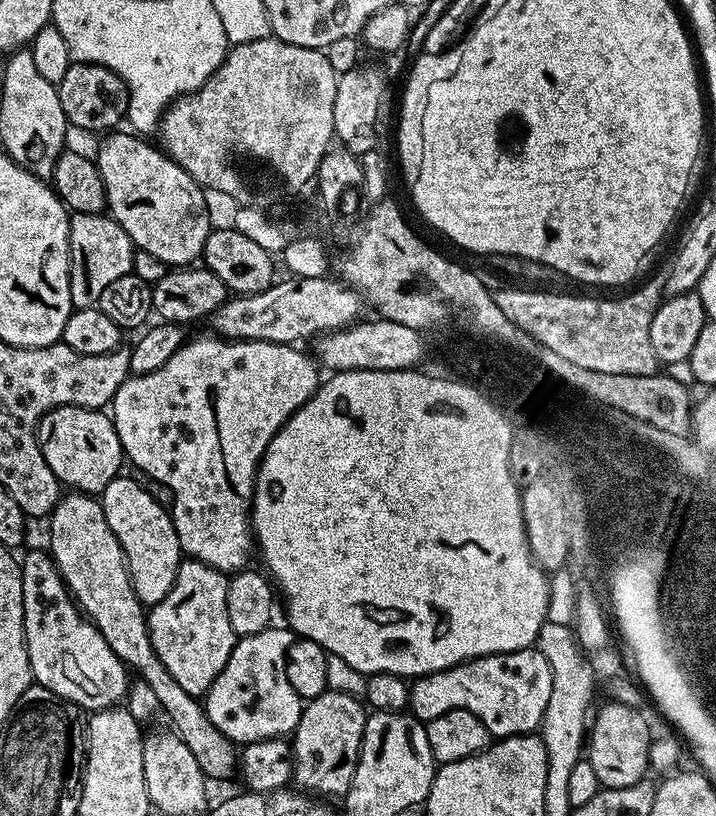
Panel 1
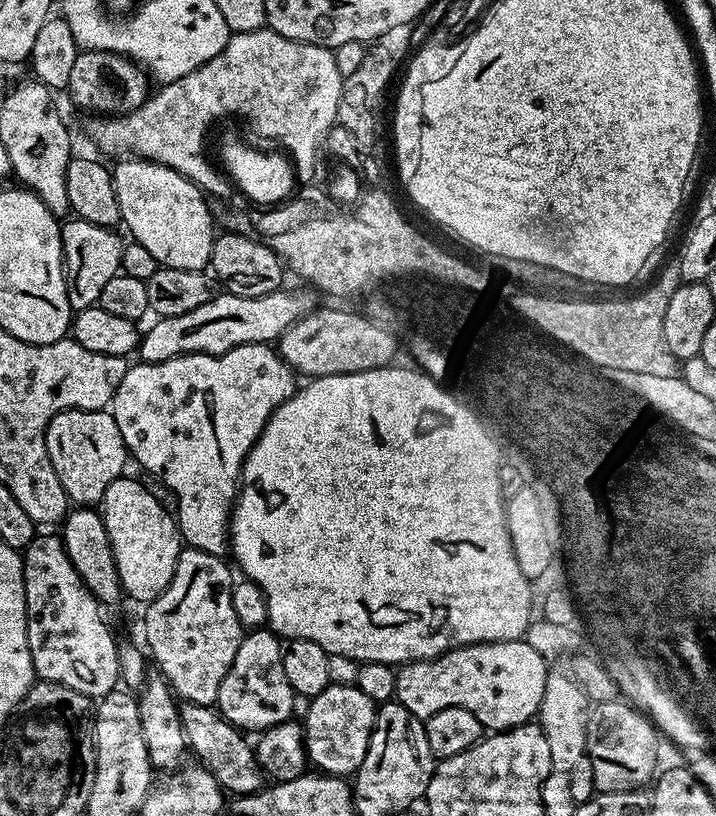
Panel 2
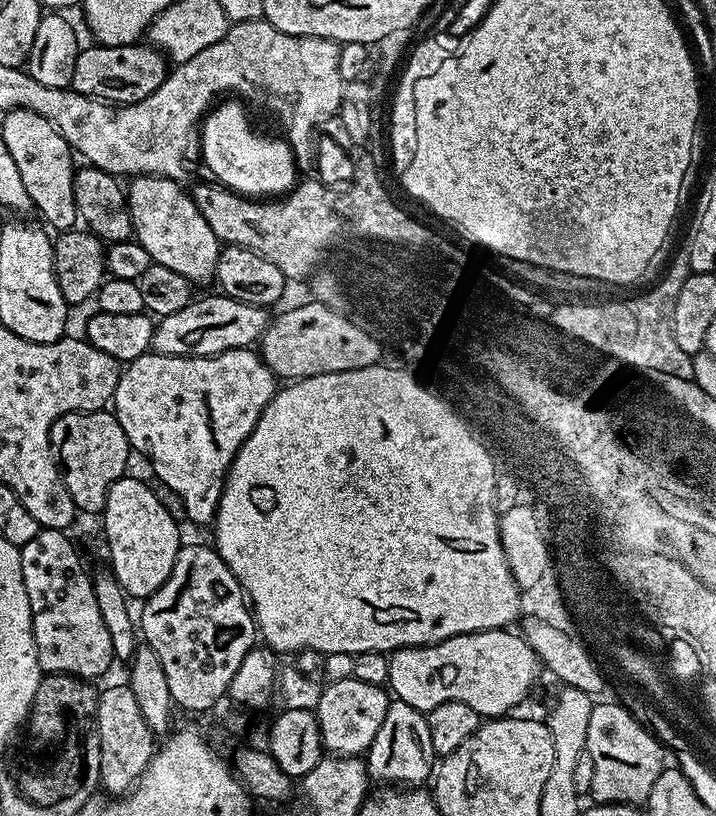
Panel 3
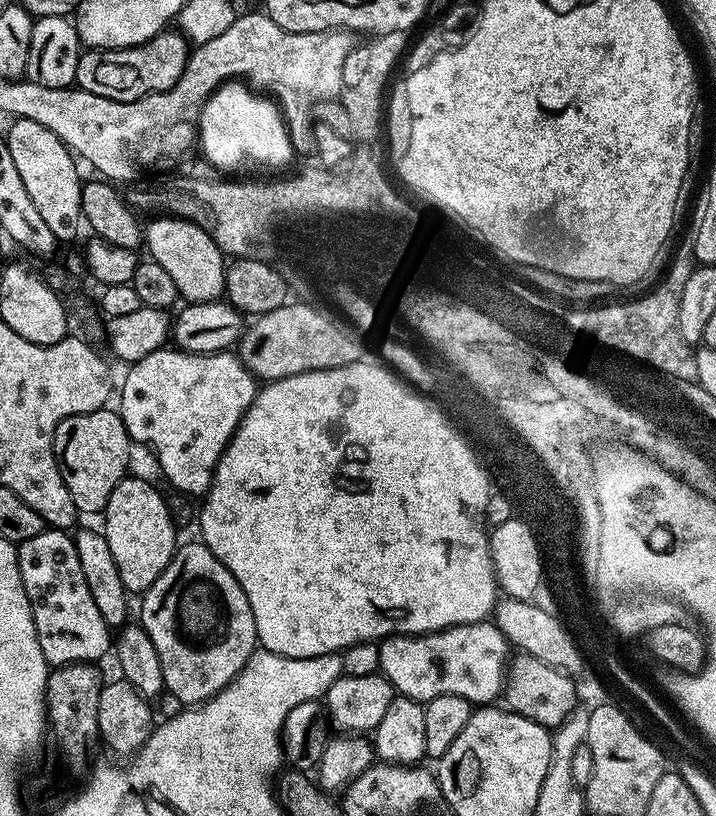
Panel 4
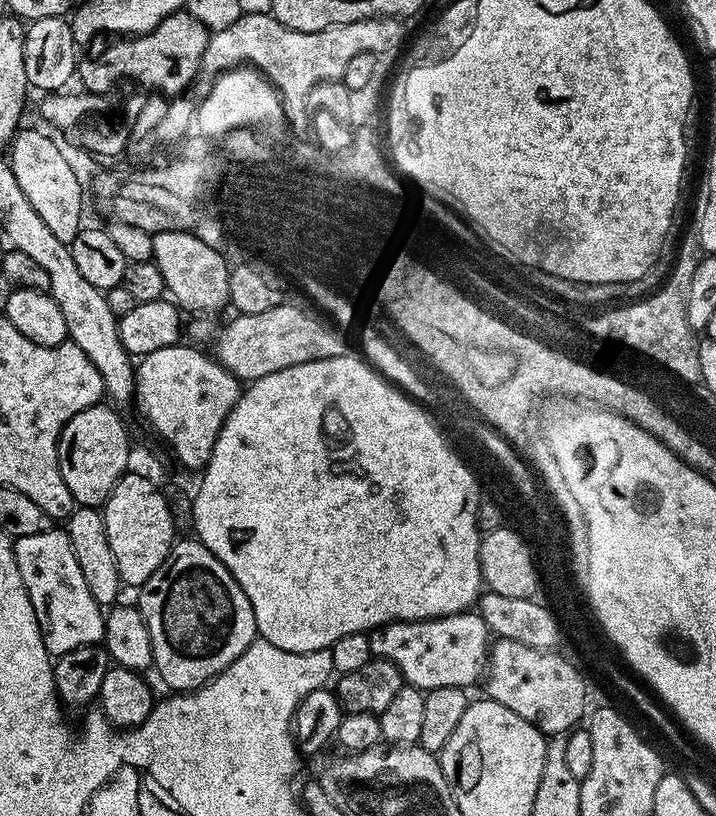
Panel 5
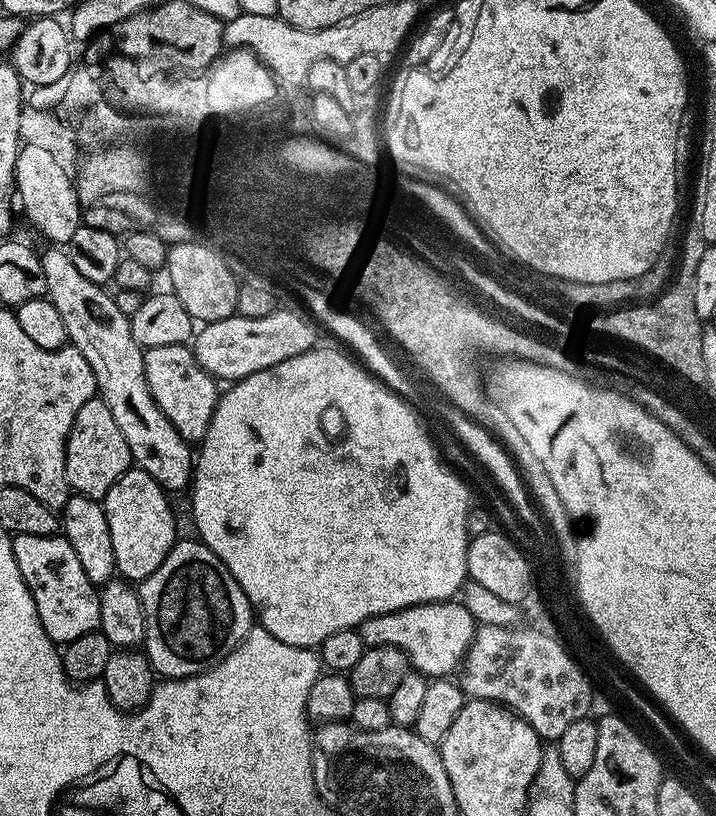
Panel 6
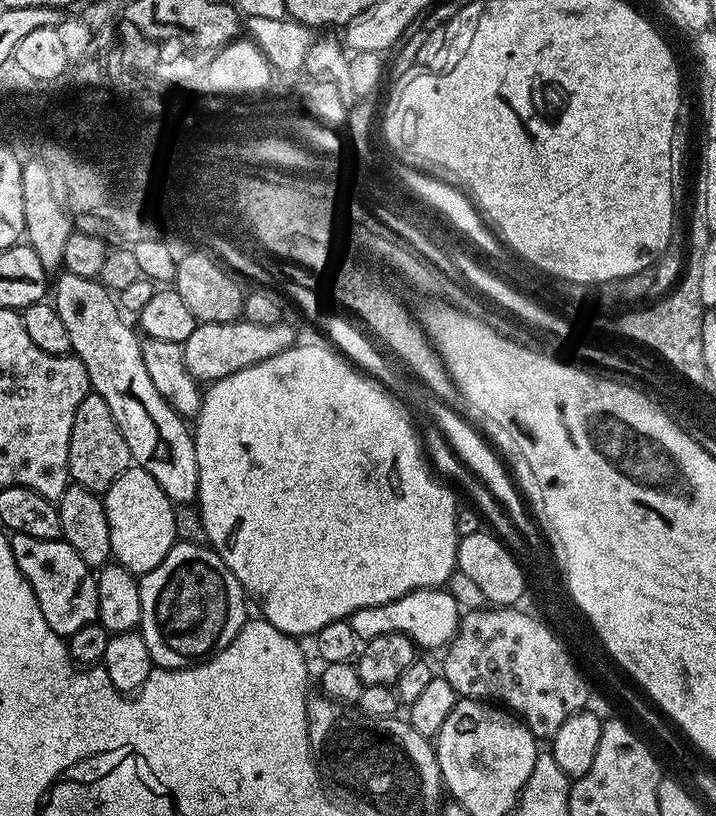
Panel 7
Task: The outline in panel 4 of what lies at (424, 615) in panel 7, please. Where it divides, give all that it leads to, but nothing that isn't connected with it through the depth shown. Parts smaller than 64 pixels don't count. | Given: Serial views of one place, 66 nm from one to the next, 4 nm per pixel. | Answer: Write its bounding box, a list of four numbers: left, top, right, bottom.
[379,619,510,706]

